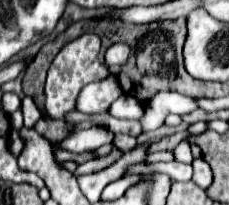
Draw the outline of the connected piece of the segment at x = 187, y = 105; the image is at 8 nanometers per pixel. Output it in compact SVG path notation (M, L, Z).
M158 92L154 98L146 102L146 114L142 118L144 132L156 130L164 124L164 118L168 114L190 114L198 110L196 98L178 94L178 92Z

